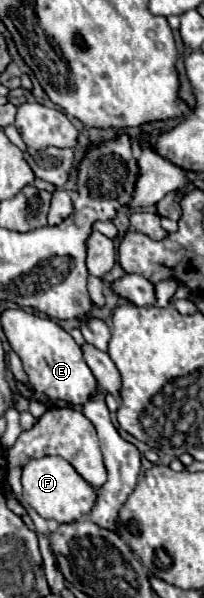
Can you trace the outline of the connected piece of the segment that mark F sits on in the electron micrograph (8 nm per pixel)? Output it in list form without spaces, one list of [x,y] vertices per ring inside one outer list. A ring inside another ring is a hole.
[[[39,457],[31,459],[23,467],[23,499],[43,517],[55,519],[57,523],[73,523],[81,515],[89,513],[95,505],[95,491],[85,483],[85,479],[63,459],[63,457]]]

